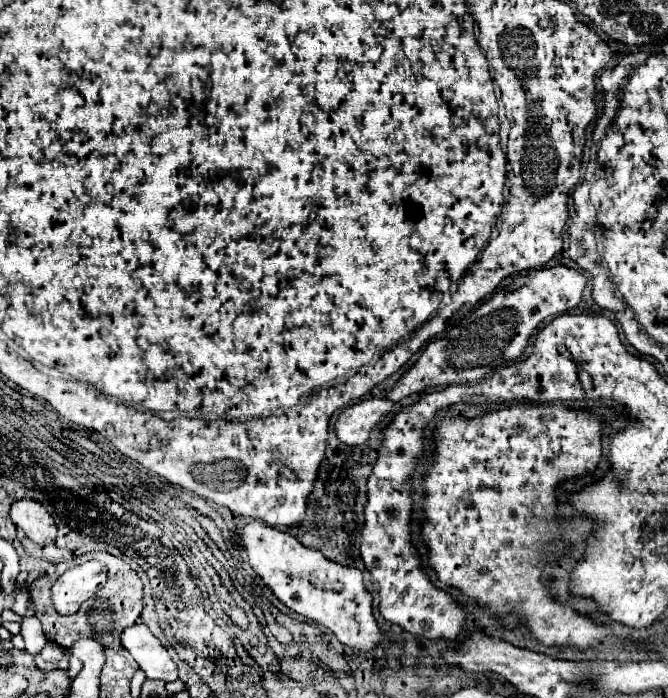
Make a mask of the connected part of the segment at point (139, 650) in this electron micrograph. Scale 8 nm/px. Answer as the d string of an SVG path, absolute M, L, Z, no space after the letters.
M134 623L132 627L128 627L122 633L122 645L136 659L146 679L160 679L160 681L178 679L176 665L170 659L168 651L144 623Z

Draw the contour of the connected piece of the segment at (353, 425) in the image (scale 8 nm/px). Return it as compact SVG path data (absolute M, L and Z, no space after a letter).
M366 399L338 415L334 425L336 437L346 445L362 445L368 439L368 433L376 423L380 423L390 411L394 403L388 399Z

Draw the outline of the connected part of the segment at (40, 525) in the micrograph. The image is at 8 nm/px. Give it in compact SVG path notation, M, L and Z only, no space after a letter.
M32 499L16 501L10 509L10 519L16 527L24 531L24 535L40 545L52 543L56 539L56 523L46 507Z

